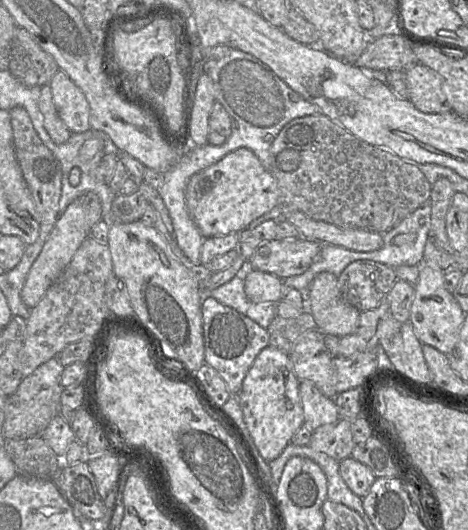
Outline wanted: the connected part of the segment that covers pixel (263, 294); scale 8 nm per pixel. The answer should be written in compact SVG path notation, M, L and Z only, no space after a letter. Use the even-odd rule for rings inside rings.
M251 270L244 279L244 292L253 303L282 300L283 280L273 274Z

